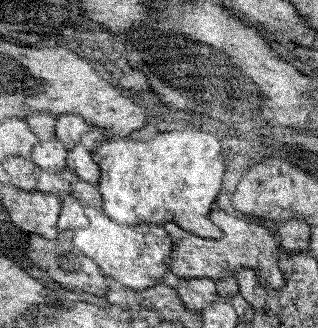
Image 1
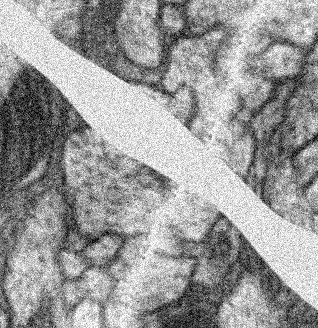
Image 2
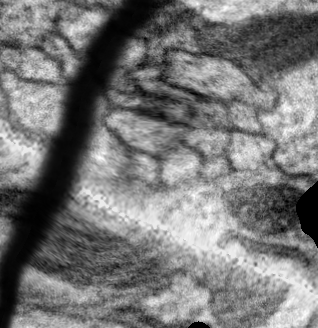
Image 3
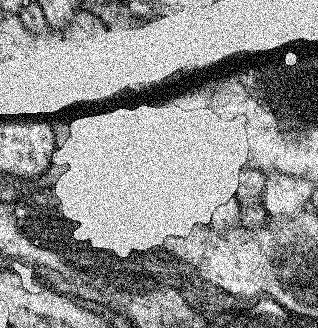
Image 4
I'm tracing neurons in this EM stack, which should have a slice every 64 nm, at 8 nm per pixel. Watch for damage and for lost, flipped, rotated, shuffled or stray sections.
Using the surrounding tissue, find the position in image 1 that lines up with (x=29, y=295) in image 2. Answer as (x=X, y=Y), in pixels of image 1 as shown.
(x=50, y=70)

